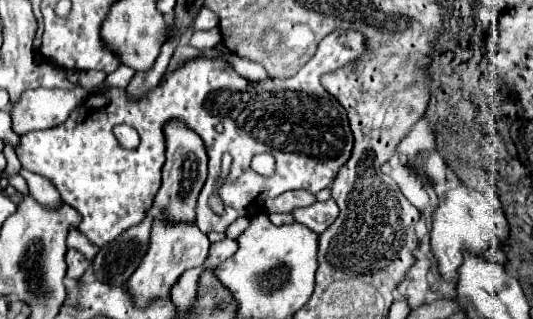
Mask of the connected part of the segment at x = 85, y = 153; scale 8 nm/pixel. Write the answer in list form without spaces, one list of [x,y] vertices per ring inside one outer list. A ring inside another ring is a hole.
[[[336,29],[320,41],[316,55],[292,79],[268,79],[262,83],[252,83],[240,77],[228,63],[198,57],[192,59],[188,65],[180,66],[180,69],[165,75],[158,87],[154,87],[140,101],[132,101],[126,89],[109,89],[105,93],[91,94],[84,101],[84,105],[80,105],[80,109],[76,109],[72,117],[68,117],[60,127],[22,135],[22,143],[16,155],[24,169],[40,173],[56,185],[64,203],[74,207],[84,217],[78,227],[80,233],[84,233],[94,245],[102,247],[108,241],[116,239],[122,231],[126,231],[132,225],[138,225],[144,219],[160,187],[160,169],[164,165],[164,151],[166,151],[164,125],[166,121],[180,119],[188,125],[188,129],[196,131],[202,137],[206,151],[210,155],[206,185],[198,196],[196,225],[200,227],[202,233],[226,231],[226,227],[234,223],[238,217],[254,217],[256,213],[264,211],[266,199],[278,197],[280,193],[292,189],[306,189],[310,193],[318,193],[336,179],[336,173],[352,155],[354,135],[348,125],[346,109],[326,93],[326,89],[320,83],[320,77],[328,71],[336,71],[348,63],[354,63],[364,55],[364,49],[366,49],[364,35],[360,35],[354,29]],[[220,121],[224,121],[224,133],[214,131],[214,125]],[[120,124],[130,125],[138,131],[140,145],[136,149],[124,149],[116,141],[112,129]],[[224,153],[232,155],[232,167],[228,177],[218,187]],[[258,153],[270,153],[276,157],[274,177],[260,177],[250,169],[250,161]],[[210,195],[218,195],[222,199],[224,213],[218,215],[208,205]]]

